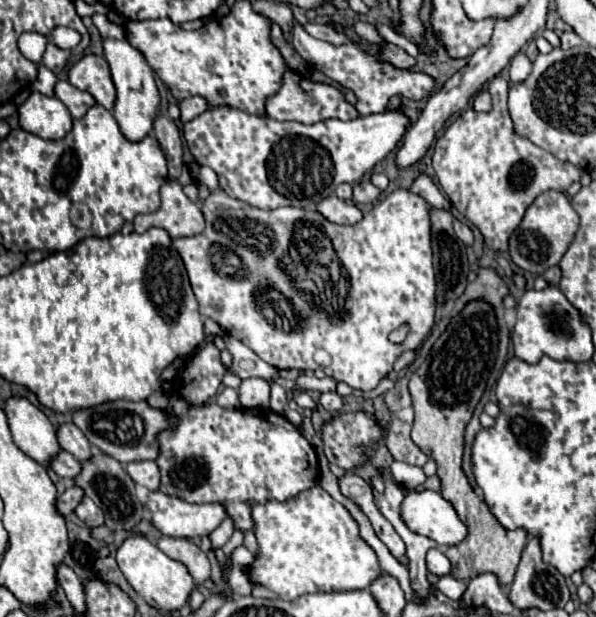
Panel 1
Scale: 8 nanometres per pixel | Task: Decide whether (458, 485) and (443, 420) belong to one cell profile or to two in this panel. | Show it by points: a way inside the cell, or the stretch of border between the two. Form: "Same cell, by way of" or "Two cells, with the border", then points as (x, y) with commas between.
Same cell, by way of (449, 454)

